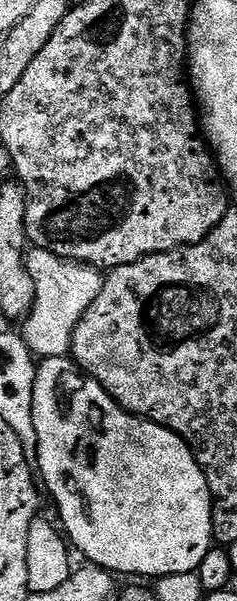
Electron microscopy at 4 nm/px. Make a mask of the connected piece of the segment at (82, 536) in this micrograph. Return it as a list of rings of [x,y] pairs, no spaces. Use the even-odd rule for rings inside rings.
[[[51,357],[41,359],[36,364],[34,377],[34,421],[35,433],[38,434],[37,454],[35,467],[39,472],[40,482],[53,494],[57,502],[57,511],[61,514],[60,526],[67,536],[68,542],[74,548],[77,547],[86,555],[88,562],[103,570],[121,575],[150,575],[153,581],[162,575],[174,575],[175,573],[194,573],[200,567],[203,557],[207,557],[209,551],[214,550],[213,538],[213,494],[207,485],[205,471],[199,465],[197,456],[189,448],[189,443],[183,437],[179,437],[171,429],[167,429],[158,423],[152,423],[150,419],[140,419],[129,411],[124,411],[103,389],[99,381],[86,375],[72,358]]]

